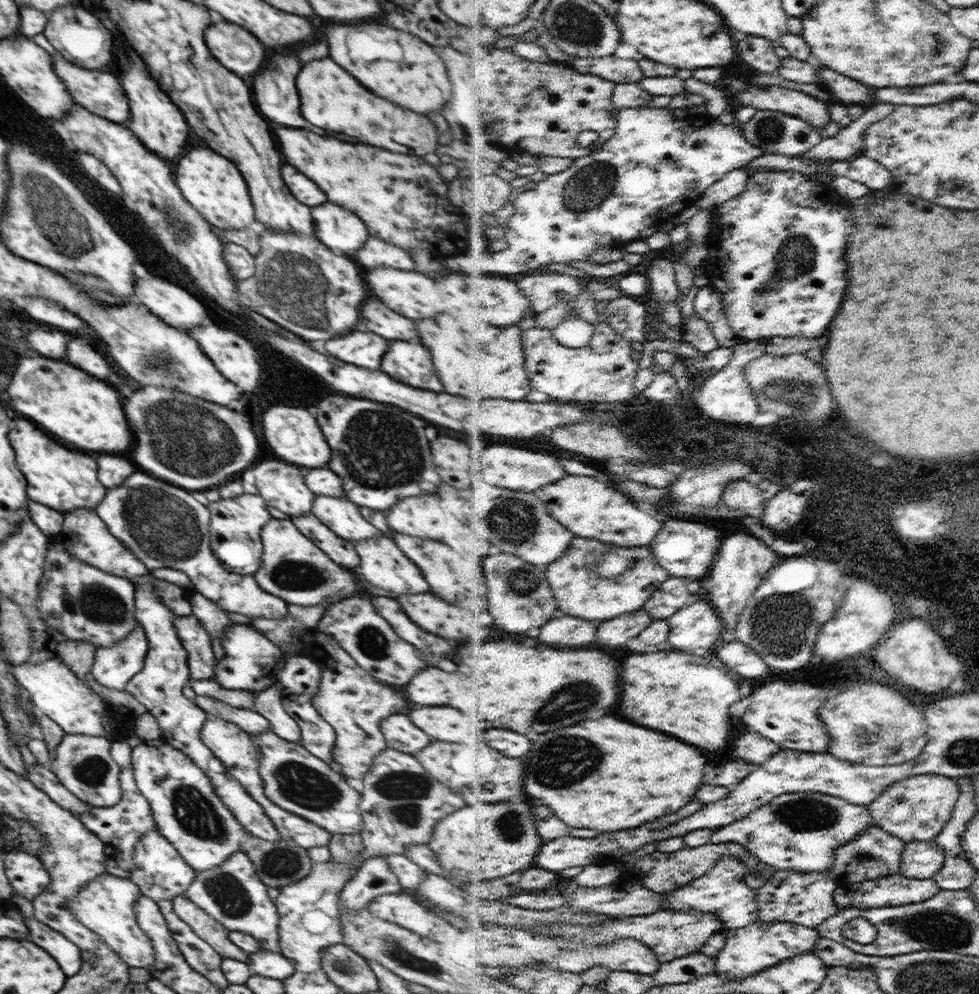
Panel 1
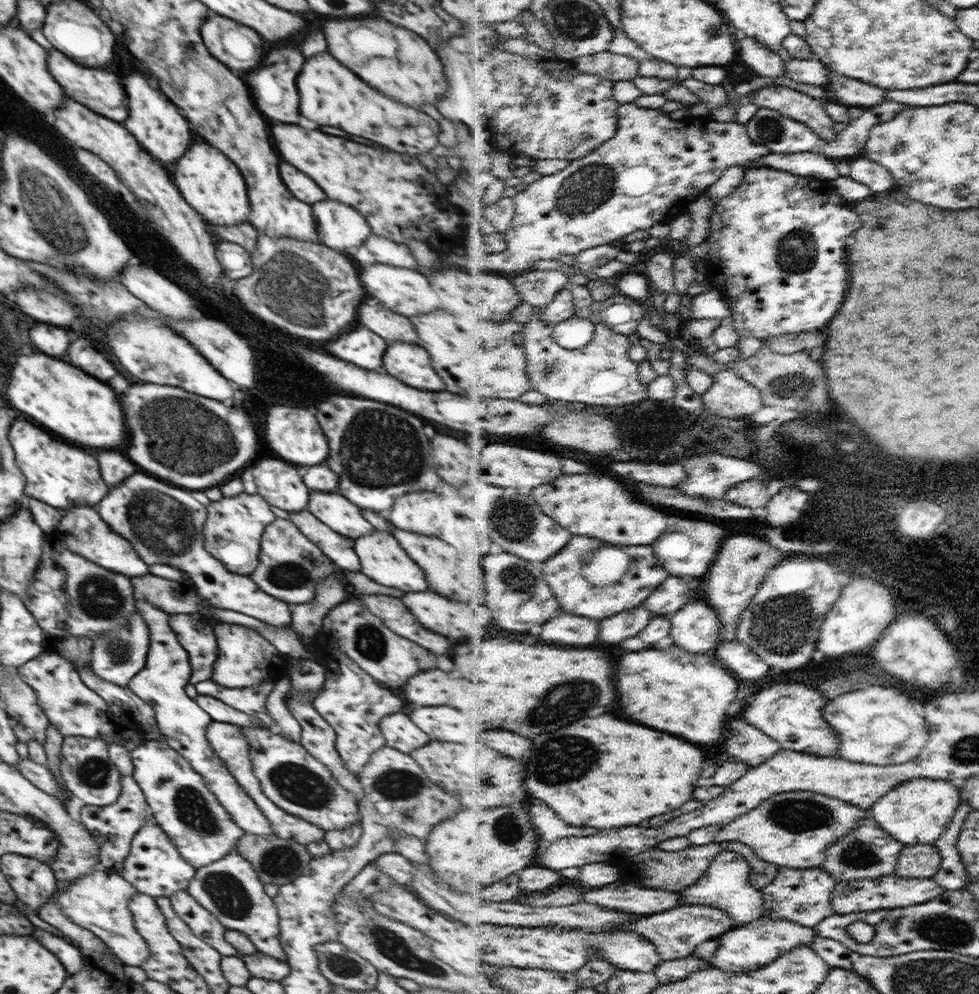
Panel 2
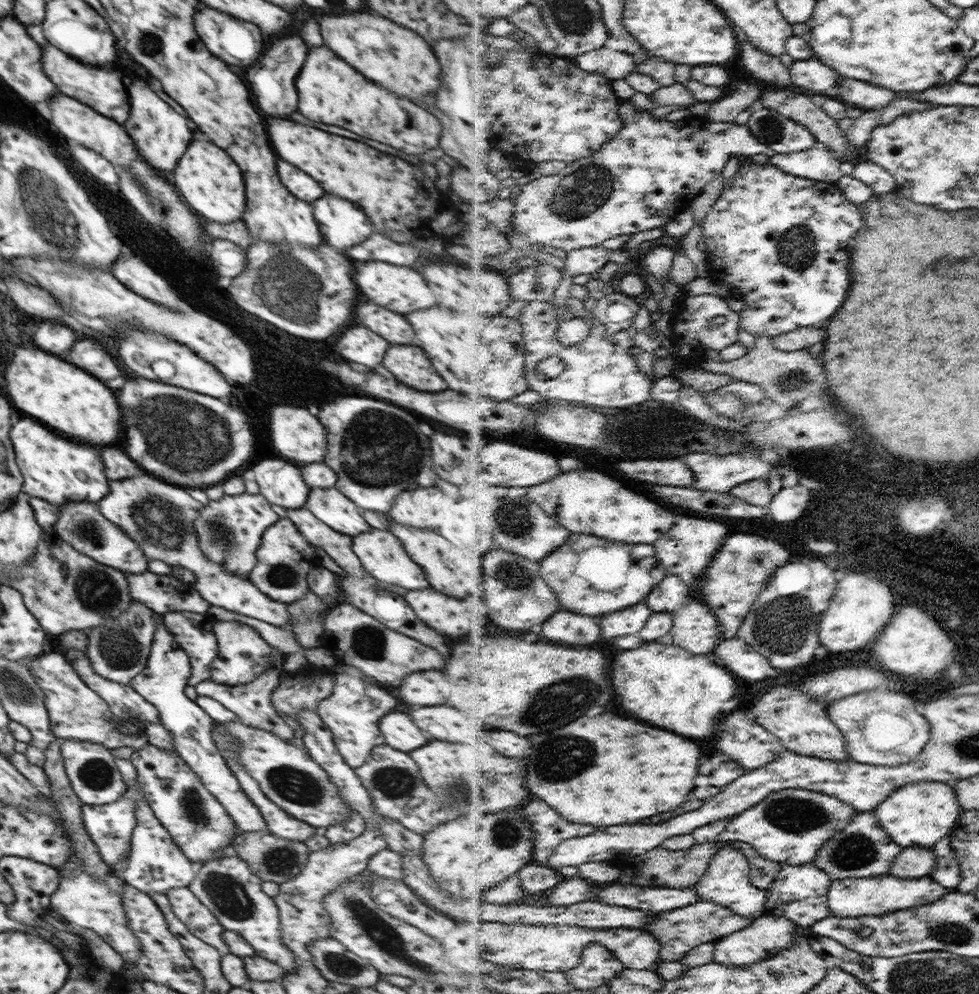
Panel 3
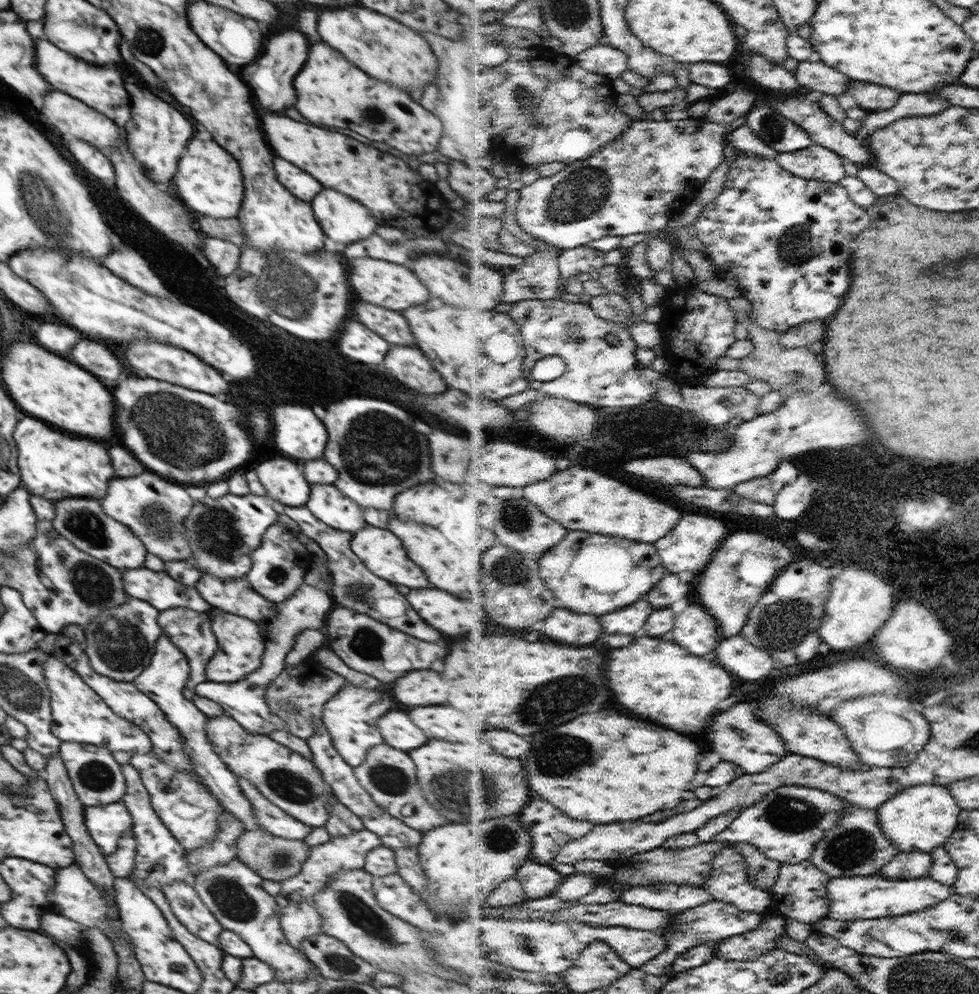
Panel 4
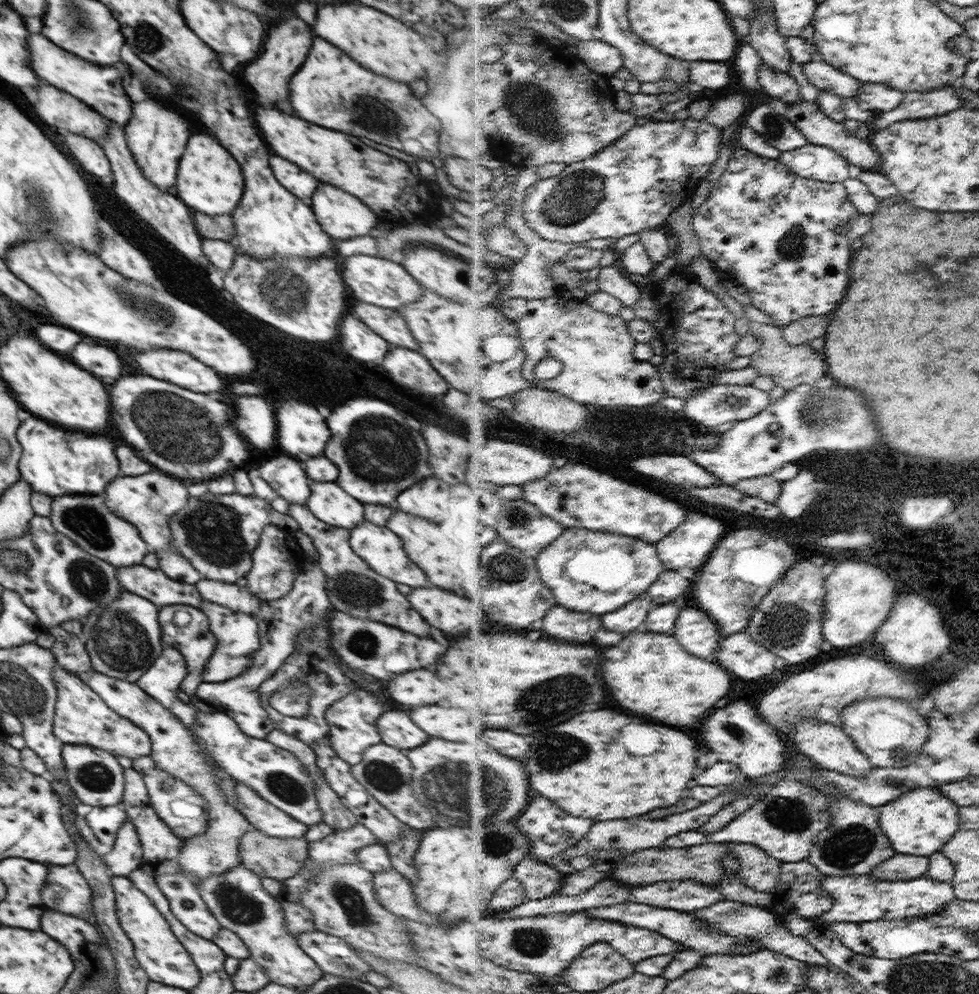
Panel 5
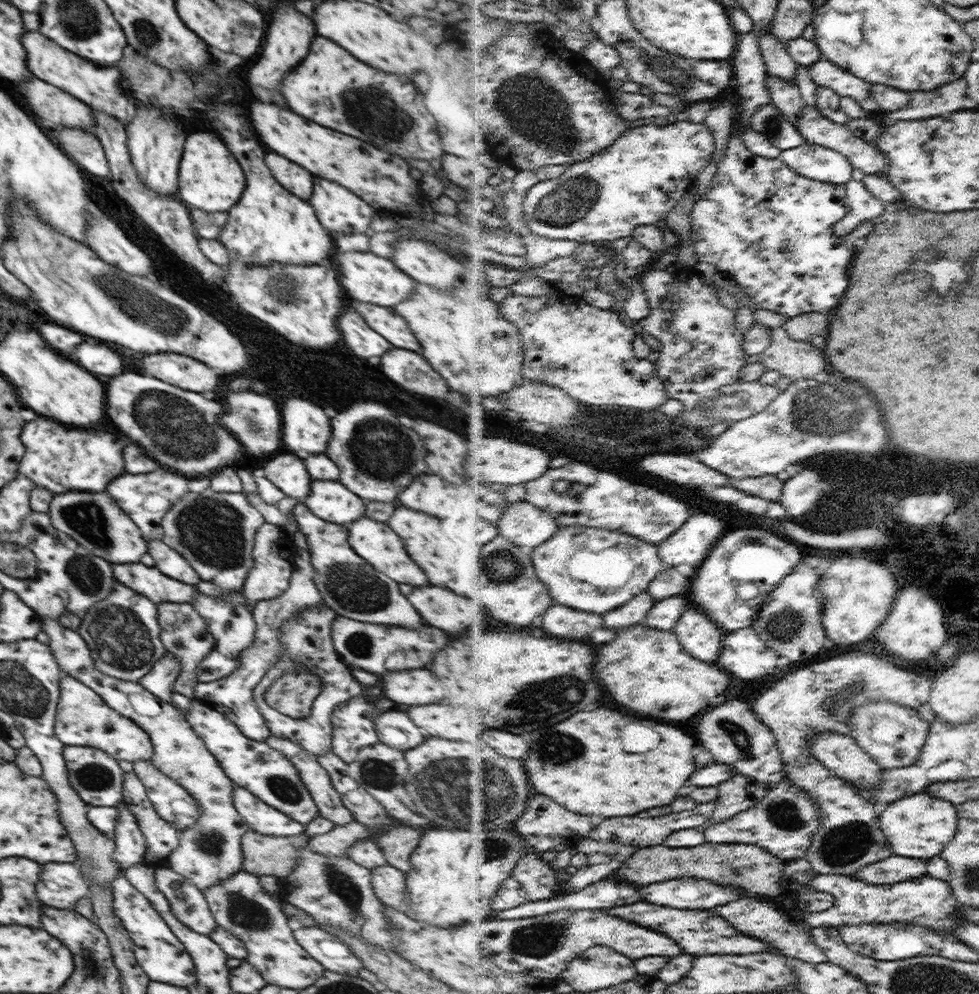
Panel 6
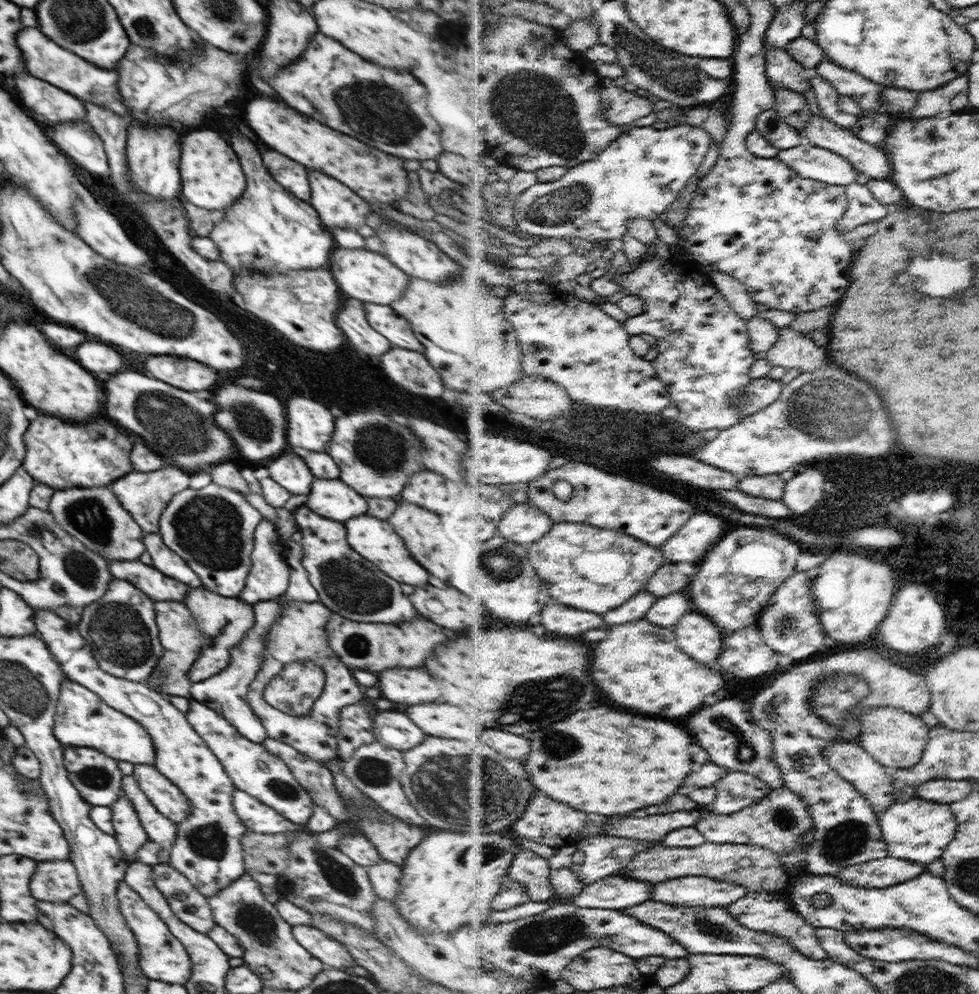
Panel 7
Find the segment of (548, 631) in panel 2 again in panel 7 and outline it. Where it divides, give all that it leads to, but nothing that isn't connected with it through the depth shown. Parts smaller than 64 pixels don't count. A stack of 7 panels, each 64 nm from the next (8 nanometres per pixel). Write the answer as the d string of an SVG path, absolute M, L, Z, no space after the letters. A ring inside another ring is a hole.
M550 604L541 614L544 616L544 626L548 630L556 630L566 636L580 636L604 624L604 616L596 612L576 610L564 604Z

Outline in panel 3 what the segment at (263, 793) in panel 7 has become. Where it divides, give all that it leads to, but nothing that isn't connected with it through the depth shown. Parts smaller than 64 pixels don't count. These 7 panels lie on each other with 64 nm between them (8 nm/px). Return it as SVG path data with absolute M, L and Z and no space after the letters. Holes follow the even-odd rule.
M213 721L213 729L217 726L239 740L237 760L243 769L258 782L262 792L290 816L319 829L337 825L354 813L339 795L328 773L312 760L308 752L288 744L272 732L246 726L240 721Z

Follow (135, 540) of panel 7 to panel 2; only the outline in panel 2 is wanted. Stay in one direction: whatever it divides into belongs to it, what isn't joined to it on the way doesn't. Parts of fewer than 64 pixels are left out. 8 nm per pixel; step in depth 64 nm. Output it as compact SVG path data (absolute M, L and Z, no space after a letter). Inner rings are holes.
M70 508L64 510L62 518L57 524L56 530L62 532L64 544L68 550L75 552L78 556L110 570L110 572L122 573L127 577L139 577L149 573L149 568L144 560L136 554L134 545L111 529L111 526L92 508Z

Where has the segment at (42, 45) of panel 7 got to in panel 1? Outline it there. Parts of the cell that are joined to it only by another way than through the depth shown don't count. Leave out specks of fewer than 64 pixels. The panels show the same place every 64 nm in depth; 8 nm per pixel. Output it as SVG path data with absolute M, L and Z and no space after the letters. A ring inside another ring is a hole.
M60 54L54 56L52 64L54 73L60 77L67 91L80 106L83 106L95 115L121 125L130 118L129 100L117 74L116 76L112 76L108 72L78 68L78 65L72 64L69 60L64 60Z

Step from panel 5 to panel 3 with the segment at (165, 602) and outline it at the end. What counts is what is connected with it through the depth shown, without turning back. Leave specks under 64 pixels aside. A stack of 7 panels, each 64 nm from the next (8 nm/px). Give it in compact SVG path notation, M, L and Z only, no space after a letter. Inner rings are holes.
M140 572L126 574L129 591L134 602L146 604L154 612L188 611L196 614L206 613L207 600L196 592L193 583L185 583L170 575Z

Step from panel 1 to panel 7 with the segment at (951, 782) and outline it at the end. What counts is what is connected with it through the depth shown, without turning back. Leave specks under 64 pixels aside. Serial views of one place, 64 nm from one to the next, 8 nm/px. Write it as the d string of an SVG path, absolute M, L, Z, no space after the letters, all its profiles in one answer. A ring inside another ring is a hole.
M919 796L897 801L888 810L882 811L880 817L881 825L885 832L886 842L889 844L889 855L894 858L902 858L904 860L911 860L912 862L919 862L926 866L941 858L946 847L950 842L952 842L956 832L956 821L949 804L942 804L932 800L924 800Z

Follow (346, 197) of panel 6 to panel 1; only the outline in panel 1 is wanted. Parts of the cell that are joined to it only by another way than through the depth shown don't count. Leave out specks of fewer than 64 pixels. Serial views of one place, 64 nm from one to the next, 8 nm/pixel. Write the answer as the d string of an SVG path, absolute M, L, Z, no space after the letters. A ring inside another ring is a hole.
M326 201L311 207L314 236L336 252L354 254L360 250L369 237L364 221L350 209Z

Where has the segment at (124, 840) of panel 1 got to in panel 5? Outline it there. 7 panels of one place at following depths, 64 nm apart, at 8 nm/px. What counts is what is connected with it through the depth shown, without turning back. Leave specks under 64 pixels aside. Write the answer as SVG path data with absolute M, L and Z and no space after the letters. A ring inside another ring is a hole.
M117 804L116 806L92 807L85 819L95 837L102 844L112 846L115 843L118 829L128 816L122 805Z

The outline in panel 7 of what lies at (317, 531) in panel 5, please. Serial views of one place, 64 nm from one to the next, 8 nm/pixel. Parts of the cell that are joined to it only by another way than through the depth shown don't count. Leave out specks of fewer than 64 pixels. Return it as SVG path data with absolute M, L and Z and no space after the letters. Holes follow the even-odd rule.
M305 504L303 506L293 513L302 534L302 567L308 571L310 584L318 591L319 602L332 613L356 622L410 622L416 610L402 594L400 584L380 572L370 560L362 558L348 544L344 524L316 516Z

